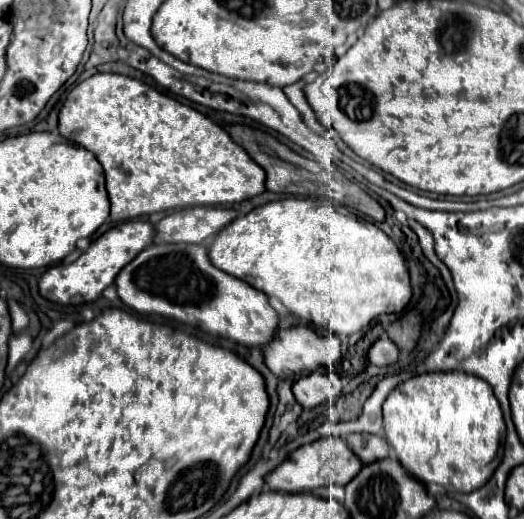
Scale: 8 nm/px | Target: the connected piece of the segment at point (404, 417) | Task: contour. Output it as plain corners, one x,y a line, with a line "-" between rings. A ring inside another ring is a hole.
440,371
440,373
422,373
396,387
382,405
384,435
390,447
394,449
398,461
406,471
424,483
438,483
450,491
470,493
482,487
490,473
478,473
496,457
498,449
504,443
506,425
502,419
500,405
484,379
478,379
464,371

